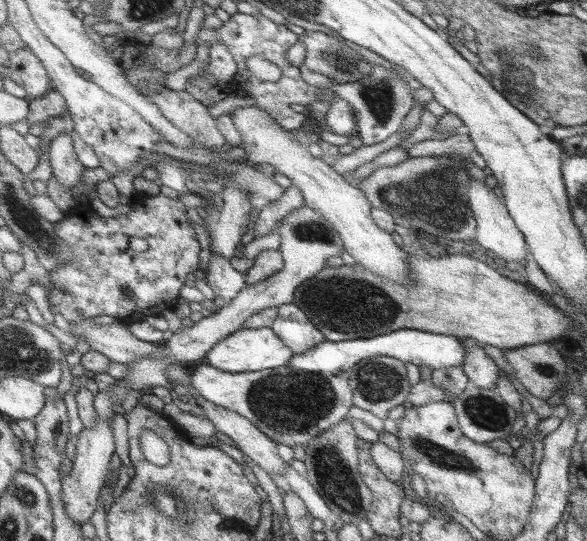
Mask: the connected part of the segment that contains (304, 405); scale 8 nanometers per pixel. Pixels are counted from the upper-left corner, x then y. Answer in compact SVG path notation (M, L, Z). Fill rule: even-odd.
M395 329L369 339L349 341L323 341L307 353L293 355L285 365L275 369L261 369L253 373L223 373L211 365L199 365L187 373L187 385L195 389L195 395L203 401L237 413L255 425L265 437L273 439L275 445L289 449L303 447L313 437L329 431L341 423L353 405L353 393L349 387L349 373L353 365L367 357L393 357L401 363L425 365L429 369L445 369L463 363L463 347L455 337L423 333L417 329Z

